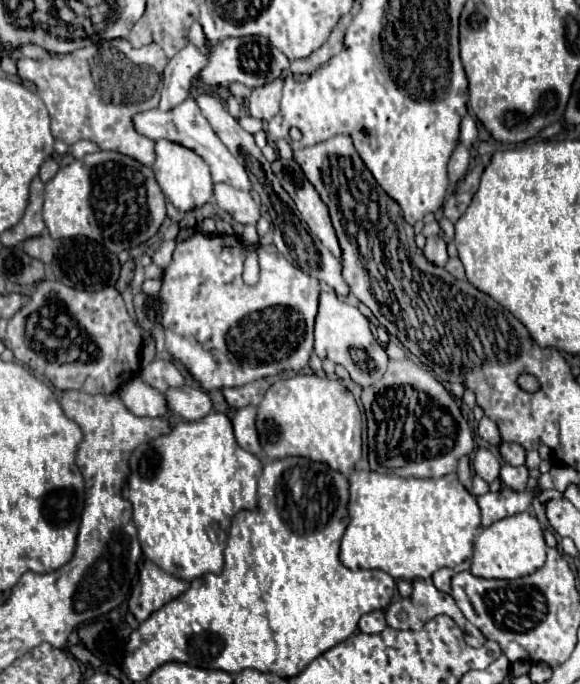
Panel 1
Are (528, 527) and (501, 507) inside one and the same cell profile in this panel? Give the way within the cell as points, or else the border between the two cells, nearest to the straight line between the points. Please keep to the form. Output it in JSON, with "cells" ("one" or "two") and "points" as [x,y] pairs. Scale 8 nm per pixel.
{"cells":"two","points":[[480,530],[490,527],[492,523],[496,523],[500,519],[530,510]]}

